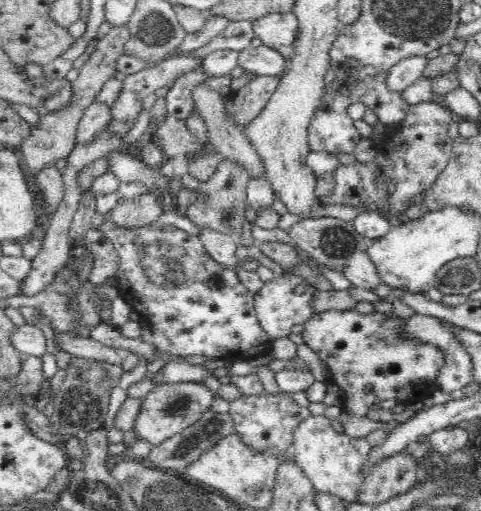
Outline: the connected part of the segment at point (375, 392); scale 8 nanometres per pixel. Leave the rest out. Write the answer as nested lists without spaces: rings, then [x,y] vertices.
[[[356,309],[348,311],[315,312],[312,319],[303,323],[303,343],[313,350],[324,366],[330,372],[330,381],[339,385],[344,393],[343,411],[355,417],[366,416],[368,409],[386,400],[396,400],[405,404],[423,401],[436,388],[435,380],[438,373],[445,366],[446,355],[442,349],[434,344],[402,337],[397,331],[405,326],[406,320],[400,318],[396,312],[390,317],[383,315],[379,309],[370,314],[362,314]]]

